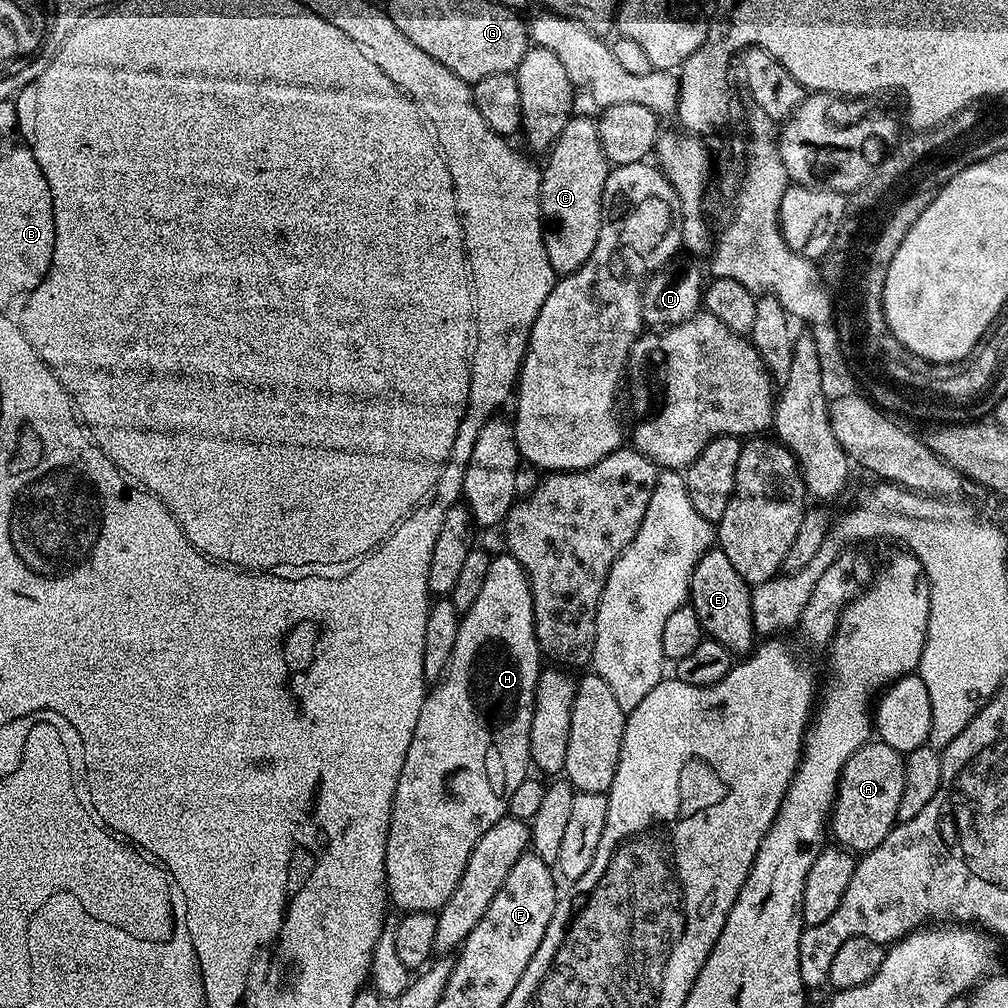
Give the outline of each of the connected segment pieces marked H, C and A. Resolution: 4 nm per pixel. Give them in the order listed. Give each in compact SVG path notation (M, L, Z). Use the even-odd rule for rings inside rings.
M507 554L492 556L490 570L486 574L486 582L482 582L482 591L474 604L466 609L460 616L458 636L455 639L453 653L444 668L443 675L435 681L436 689L429 691L424 697L424 705L418 714L418 726L414 726L414 738L410 742L410 750L406 750L406 762L402 762L402 774L398 778L398 786L394 790L392 799L392 813L390 814L390 830L386 838L386 858L384 859L384 887L388 890L391 907L400 908L405 912L439 912L440 907L447 902L450 894L458 890L458 882L462 882L462 874L466 870L466 862L478 846L478 838L490 830L503 816L508 815L508 799L514 794L514 789L523 780L529 779L530 772L530 722L534 714L536 701L536 683L542 671L542 653L536 641L534 630L534 602L530 582L522 570L520 563Z
M573 114L568 117L566 126L562 126L562 134L553 142L546 153L540 174L540 215L544 221L544 245L546 258L550 258L550 266L554 266L557 277L569 276L574 270L594 254L594 246L598 242L598 230L602 226L602 190L606 186L606 178L610 171L610 163L603 153L602 142L599 141L597 121L591 116Z
M876 738L871 742L863 744L859 750L851 756L846 762L846 766L840 775L840 784L836 787L836 800L832 804L830 813L830 836L832 836L837 845L841 848L848 849L853 854L863 854L874 850L874 846L878 846L886 838L886 834L890 834L890 830L895 828L898 821L896 815L898 814L898 802L902 802L902 786L904 785L904 756L898 751L894 750L889 744L885 744L883 740Z

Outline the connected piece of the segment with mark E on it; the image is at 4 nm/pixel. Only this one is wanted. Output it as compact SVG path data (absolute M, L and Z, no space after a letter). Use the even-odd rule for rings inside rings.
M713 546L702 554L692 575L688 599L694 614L698 614L700 625L711 639L722 642L734 654L752 651L757 639L756 628L752 624L752 594L747 580L743 580L730 566L730 558L718 546Z

